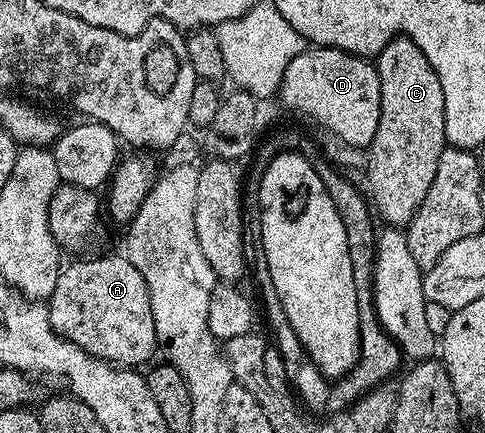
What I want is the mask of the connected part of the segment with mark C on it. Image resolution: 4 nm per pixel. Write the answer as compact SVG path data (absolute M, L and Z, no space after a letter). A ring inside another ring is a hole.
M407 35L388 41L376 56L376 66L380 77L380 125L376 125L376 137L369 145L370 156L366 159L366 179L370 182L368 195L380 219L382 214L386 222L383 224L406 225L416 209L420 209L420 201L424 201L428 185L432 185L432 177L436 177L436 165L440 165L442 152L448 146L444 129L444 89L440 89L440 77L436 69L432 69L428 57L424 57L420 45Z

